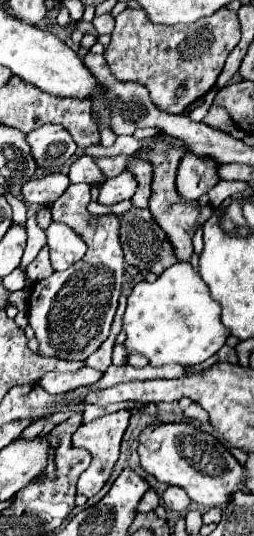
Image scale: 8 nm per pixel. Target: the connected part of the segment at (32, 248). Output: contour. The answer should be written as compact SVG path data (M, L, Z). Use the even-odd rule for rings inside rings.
M30 216L28 218L28 244L26 244L22 264L20 264L22 272L26 272L28 264L36 258L36 254L42 250L42 246L46 246L46 234L36 228L36 216Z

